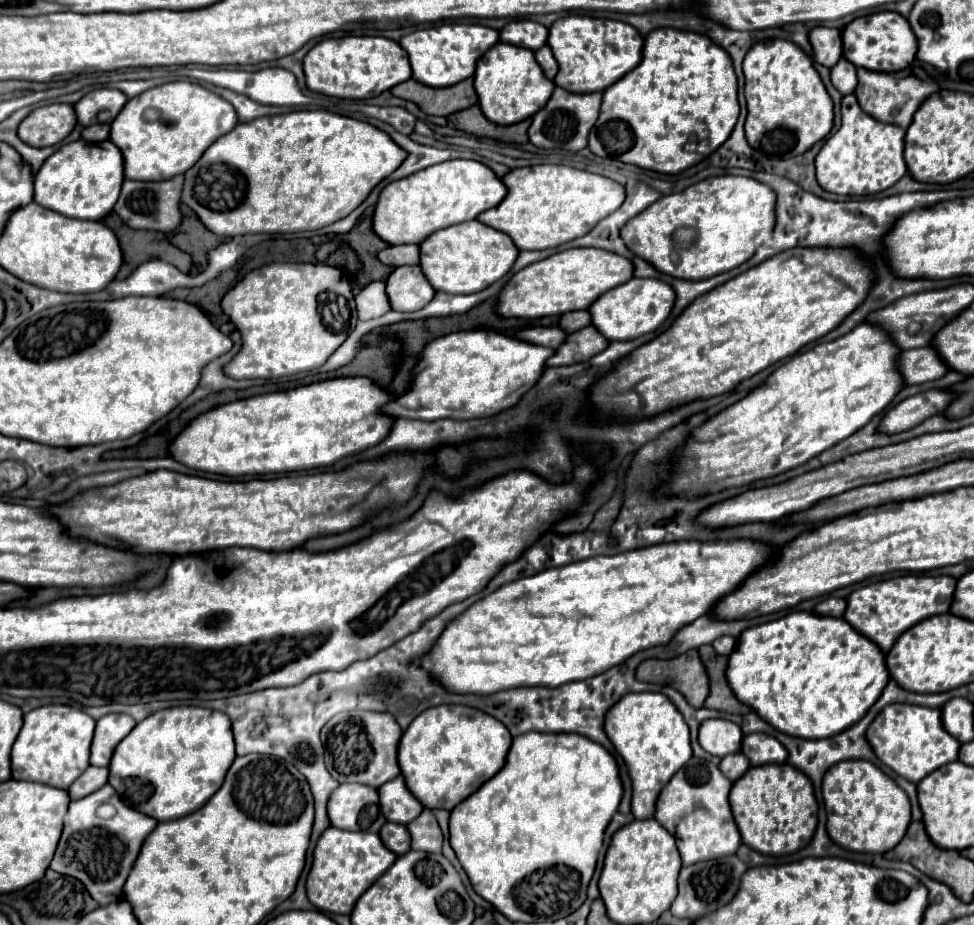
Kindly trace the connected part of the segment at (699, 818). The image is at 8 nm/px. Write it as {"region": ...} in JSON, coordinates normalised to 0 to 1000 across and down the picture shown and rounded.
{"region":[[[716,818],[699,829],[691,844],[679,855],[675,866],[675,888],[693,905],[701,935],[753,924],[761,916],[761,903],[751,879],[748,855],[751,844],[744,842],[738,829]]]}

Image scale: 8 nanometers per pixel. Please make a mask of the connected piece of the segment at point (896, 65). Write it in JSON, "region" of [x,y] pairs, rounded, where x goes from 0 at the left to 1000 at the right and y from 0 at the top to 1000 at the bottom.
{"region":[[[905,12],[880,18],[866,31],[863,38],[866,38],[866,62],[880,72],[896,77],[931,75],[941,57],[941,40],[937,38],[931,21],[917,12]]]}

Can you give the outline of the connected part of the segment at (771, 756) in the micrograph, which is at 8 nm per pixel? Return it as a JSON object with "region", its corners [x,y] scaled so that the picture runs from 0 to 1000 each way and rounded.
{"region":[[[771,792],[765,795],[763,814],[769,818],[771,827],[787,827],[787,825],[806,825],[808,810],[792,795],[785,792]]]}

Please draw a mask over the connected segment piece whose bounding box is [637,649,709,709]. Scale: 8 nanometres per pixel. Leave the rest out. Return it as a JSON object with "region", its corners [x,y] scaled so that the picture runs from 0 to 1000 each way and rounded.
{"region":[[[714,702],[693,712],[660,715],[654,721],[654,734],[675,741],[687,741],[695,745],[714,766],[722,764],[722,758],[728,751],[728,734]]]}

